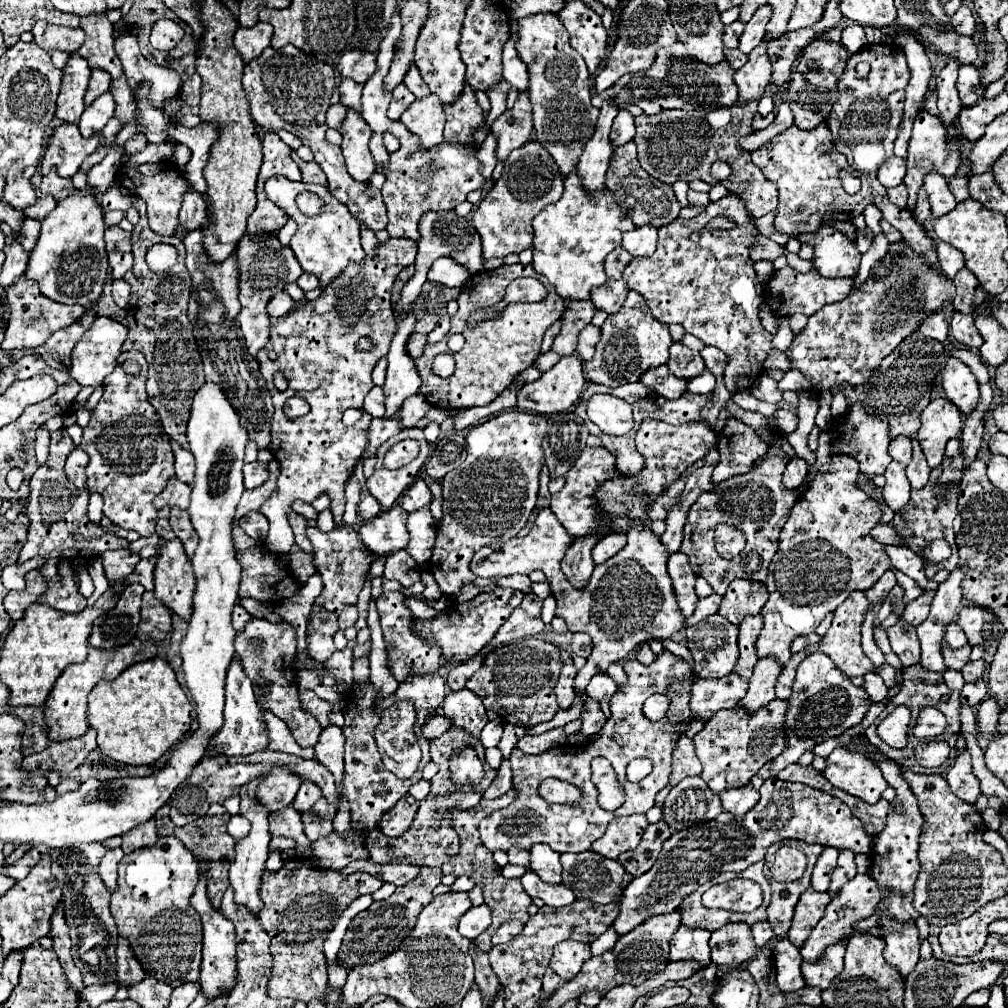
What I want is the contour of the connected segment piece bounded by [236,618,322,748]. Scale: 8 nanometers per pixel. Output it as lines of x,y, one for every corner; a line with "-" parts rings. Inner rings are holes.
254,618
246,624
244,632
236,636
236,654
240,654
242,662
244,662
244,672
252,678
252,682
256,684
258,674
264,676
270,682
270,690
268,694
260,694
256,690
256,698
258,698
258,706
266,708
270,712
274,712
278,718
282,718
288,728
292,730
294,740
306,748
306,746
314,746
318,742
318,736
322,732
320,722
316,720
316,716
312,716
308,710
304,710
300,706
298,700
298,684
296,684
296,672
292,670
292,658
296,654
296,630
292,624
288,622
268,622
268,620
260,620
-
252,638
260,640
260,646
252,646

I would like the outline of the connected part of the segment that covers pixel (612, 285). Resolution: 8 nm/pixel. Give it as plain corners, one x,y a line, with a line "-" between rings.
622,278
620,280
608,280
608,286
604,286
600,290
592,290
590,300
594,302
594,306
598,310
604,310
608,314
616,314
622,308
628,292
630,290

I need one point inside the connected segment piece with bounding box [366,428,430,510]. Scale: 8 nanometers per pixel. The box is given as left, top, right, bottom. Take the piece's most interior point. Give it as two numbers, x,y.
385,485

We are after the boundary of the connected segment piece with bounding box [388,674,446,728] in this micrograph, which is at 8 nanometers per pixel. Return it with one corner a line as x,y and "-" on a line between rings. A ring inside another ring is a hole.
428,674
428,678
408,678
408,682
402,682
398,690
388,698
416,700
416,728
420,728
424,724
424,718
428,714
434,714
444,696
446,696
444,678
438,674

